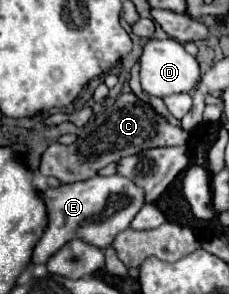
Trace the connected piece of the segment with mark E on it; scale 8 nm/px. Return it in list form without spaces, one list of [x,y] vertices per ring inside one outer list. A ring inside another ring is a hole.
[[[122,175],[112,177],[92,177],[88,181],[72,183],[72,185],[60,185],[58,189],[48,189],[42,193],[48,209],[48,229],[44,237],[38,241],[32,263],[46,263],[64,243],[72,239],[84,239],[86,243],[92,243],[100,249],[108,247],[114,237],[128,229],[132,223],[132,217],[144,207],[144,189],[140,189],[134,181],[128,181]]]

